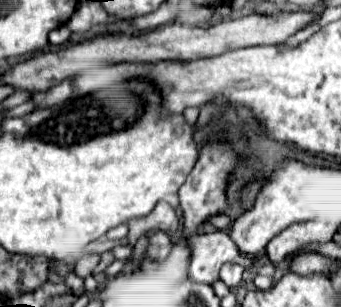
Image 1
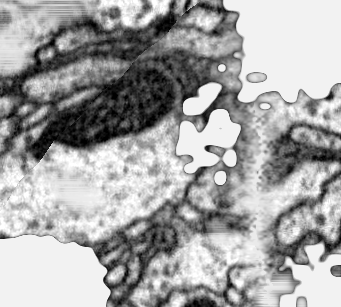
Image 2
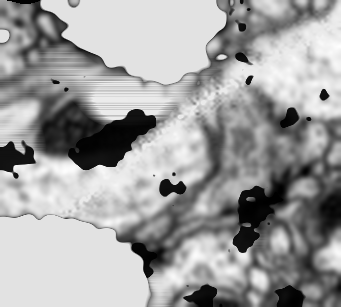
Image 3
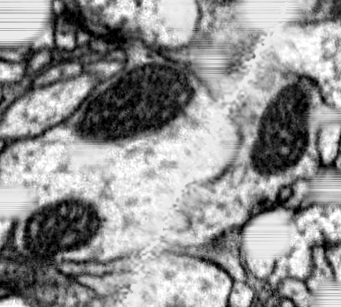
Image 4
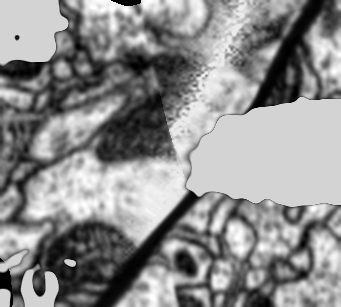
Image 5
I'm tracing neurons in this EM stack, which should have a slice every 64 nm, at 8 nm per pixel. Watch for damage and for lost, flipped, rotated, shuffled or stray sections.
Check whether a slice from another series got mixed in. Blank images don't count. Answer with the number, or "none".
none

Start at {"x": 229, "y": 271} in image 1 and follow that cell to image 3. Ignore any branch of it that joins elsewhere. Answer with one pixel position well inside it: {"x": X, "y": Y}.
{"x": 260, "y": 281}

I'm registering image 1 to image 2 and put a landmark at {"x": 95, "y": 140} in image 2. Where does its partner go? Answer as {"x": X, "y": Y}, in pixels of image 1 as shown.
{"x": 87, "y": 142}

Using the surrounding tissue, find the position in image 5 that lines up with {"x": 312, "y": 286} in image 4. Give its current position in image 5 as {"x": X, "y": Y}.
{"x": 292, "y": 257}

